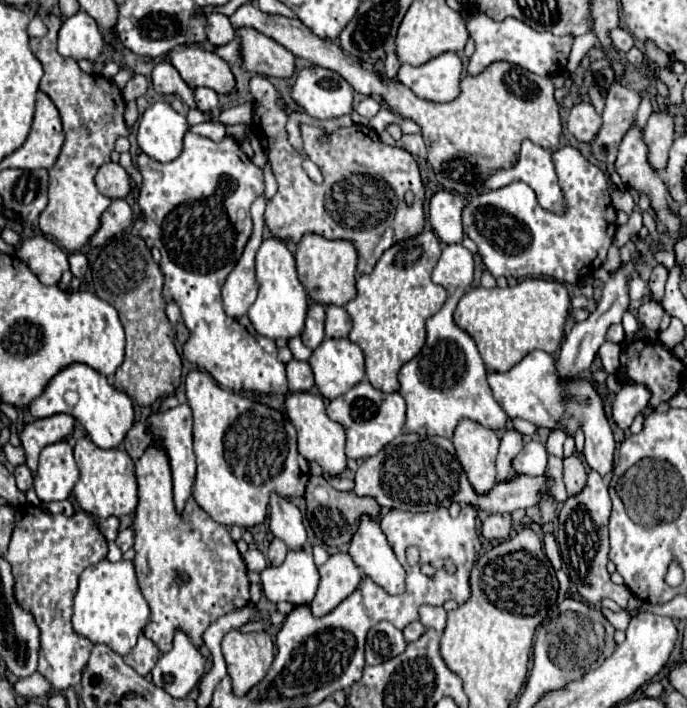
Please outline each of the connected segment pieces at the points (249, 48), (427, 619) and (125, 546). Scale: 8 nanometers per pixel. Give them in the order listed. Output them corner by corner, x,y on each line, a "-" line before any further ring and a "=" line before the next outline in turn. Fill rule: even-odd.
235,28
241,40
243,68
251,74
289,78
295,72
295,56
273,38
255,28
=
423,604
419,608
419,622
425,628
435,628
437,632
443,632
445,630
445,618
447,618
447,612
441,606
=
131,528
121,530
119,536
117,536
117,540
115,540
115,544
119,546
121,552
127,552
127,550
133,546
133,530
131,530

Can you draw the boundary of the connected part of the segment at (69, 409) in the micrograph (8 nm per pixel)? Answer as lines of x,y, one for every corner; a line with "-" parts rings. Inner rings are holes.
71,364
67,368
63,368
63,372
59,372
51,384
47,384
43,396
39,396
39,400
31,402
31,414
35,418
47,418
53,414
69,414
73,416
89,434
89,438
99,446
99,448
117,448
127,430
133,426
135,420
135,412
133,412
133,402
125,392
115,390
109,380
99,374
97,370
85,366
85,364
-
75,392
77,394
77,402
69,404
67,402
67,394

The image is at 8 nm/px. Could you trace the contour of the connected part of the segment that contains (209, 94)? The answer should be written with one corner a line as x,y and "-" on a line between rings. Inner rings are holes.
195,88
193,90
193,96
195,96
195,102
197,102
197,108
201,112
211,112
213,108
217,108
219,104
219,96
215,90
211,88

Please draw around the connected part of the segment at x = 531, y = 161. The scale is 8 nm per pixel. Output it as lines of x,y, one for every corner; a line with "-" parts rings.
525,140
521,146
521,156
515,166
507,170
497,170
485,180
487,190
497,190
503,188
515,180
523,180
529,184
535,194
537,202
541,208
555,212
555,214
565,214
565,196
563,190
557,182
557,174
551,162
551,152

